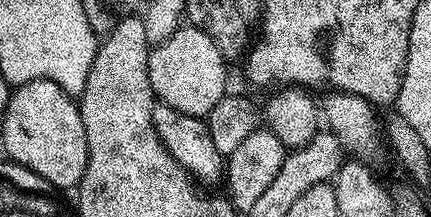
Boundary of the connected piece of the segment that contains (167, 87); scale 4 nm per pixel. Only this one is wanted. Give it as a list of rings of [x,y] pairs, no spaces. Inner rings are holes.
[[[181,26],[167,41],[154,45],[149,54],[149,82],[156,97],[182,114],[206,118],[217,102],[229,92],[227,87],[228,61],[224,60],[221,50],[217,50],[215,40],[209,38],[200,28]]]

